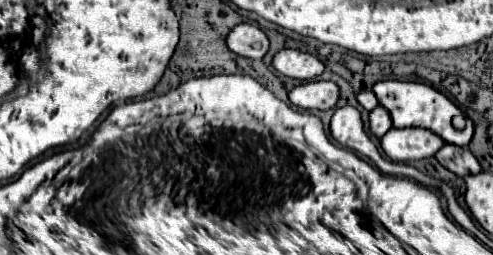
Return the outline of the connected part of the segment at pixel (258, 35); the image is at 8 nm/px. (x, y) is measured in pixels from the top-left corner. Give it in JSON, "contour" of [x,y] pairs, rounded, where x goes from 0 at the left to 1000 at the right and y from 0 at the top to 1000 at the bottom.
{"contour":[[[499,86],[475,102],[462,125],[458,173],[475,212],[495,220],[495,227],[511,227],[511,235],[527,235],[544,204],[540,133],[523,102],[499,94]]]}

